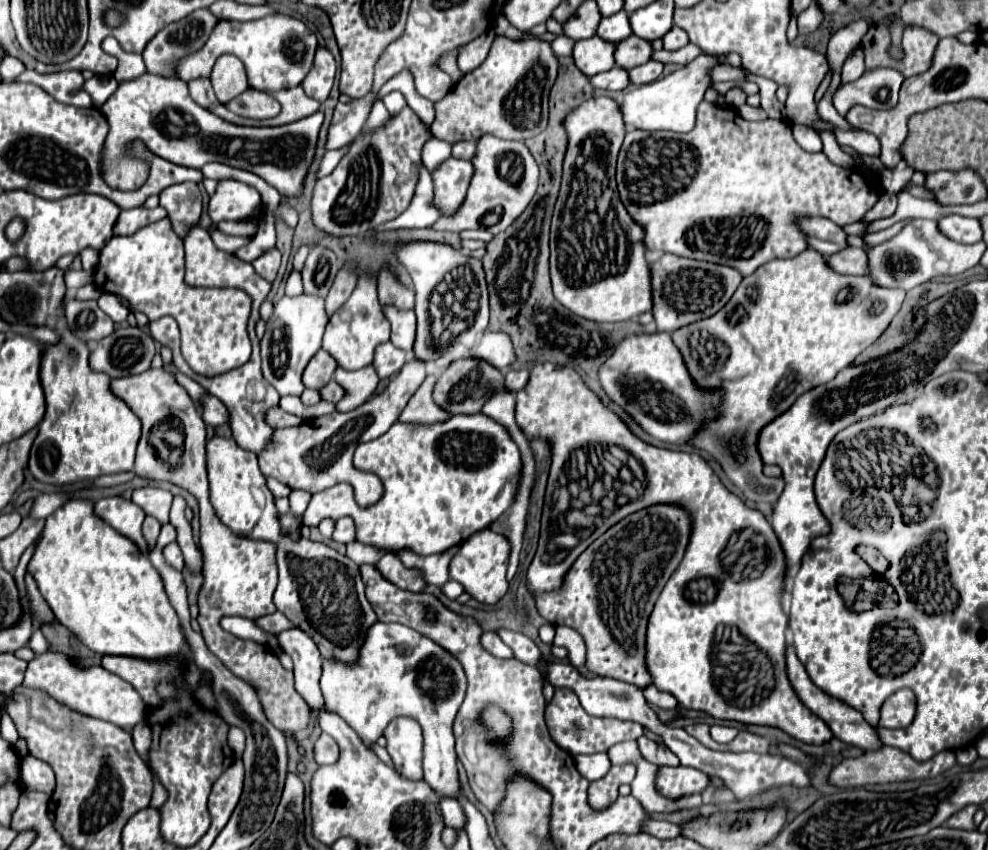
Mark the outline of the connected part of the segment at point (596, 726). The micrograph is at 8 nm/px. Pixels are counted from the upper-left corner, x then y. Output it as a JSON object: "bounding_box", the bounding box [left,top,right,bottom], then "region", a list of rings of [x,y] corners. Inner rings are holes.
{"bounding_box":[546,689,644,755],"region":[[[556,689],[552,701],[546,705],[546,725],[550,729],[550,735],[554,743],[562,749],[566,749],[570,755],[580,753],[602,753],[608,751],[612,745],[626,741],[626,739],[638,739],[644,733],[644,727],[630,721],[620,719],[602,719],[602,717],[590,717],[580,701],[578,695],[572,689]]]}

